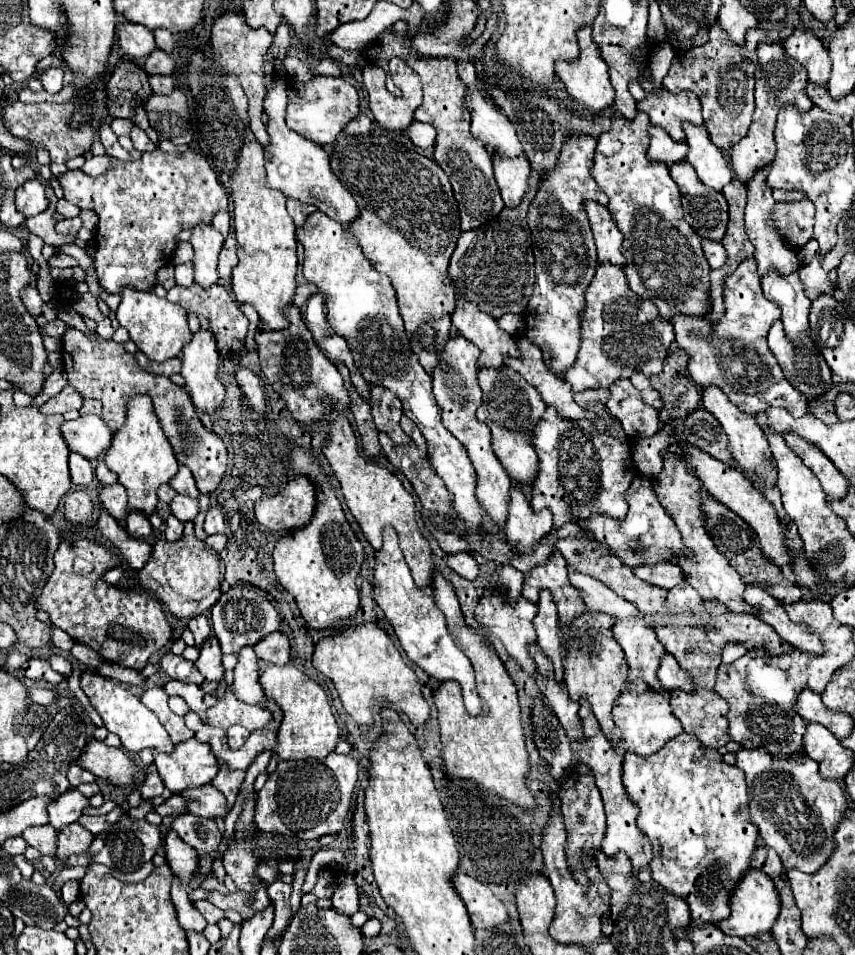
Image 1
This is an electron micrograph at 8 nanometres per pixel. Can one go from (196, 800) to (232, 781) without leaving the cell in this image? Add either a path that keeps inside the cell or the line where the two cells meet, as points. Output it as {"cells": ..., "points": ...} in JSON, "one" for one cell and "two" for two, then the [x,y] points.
{"cells":"two","points":[[211,783],[219,792],[223,793],[223,796],[227,799],[227,808],[230,811]]}

